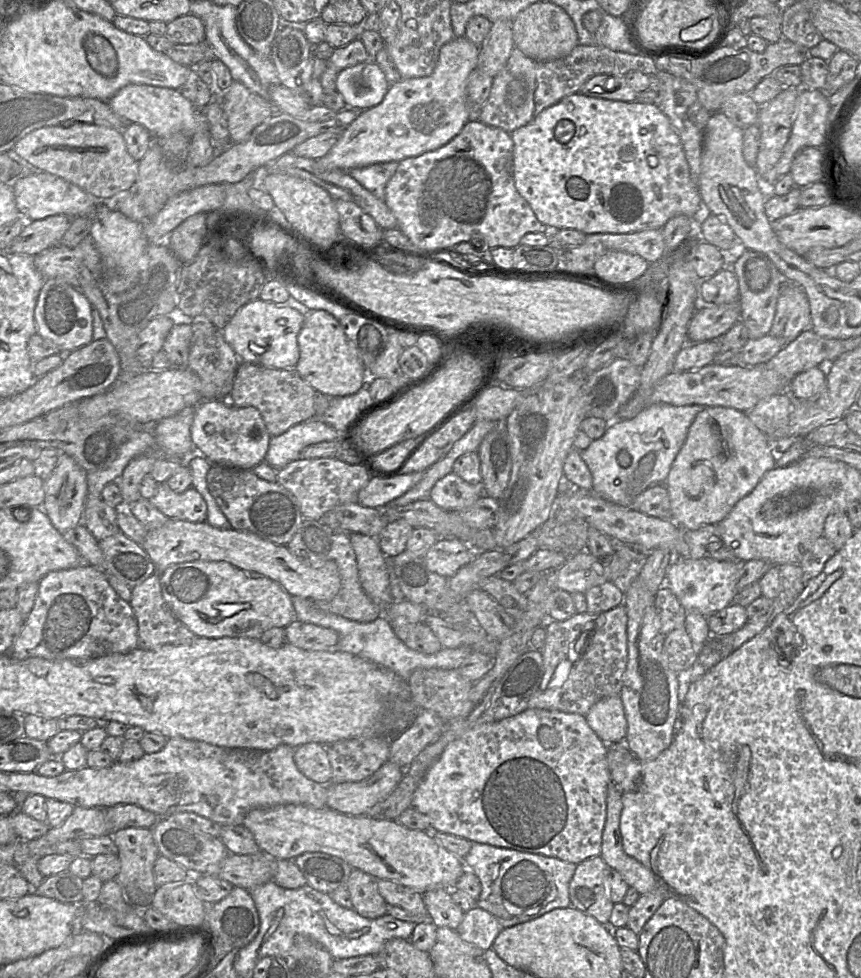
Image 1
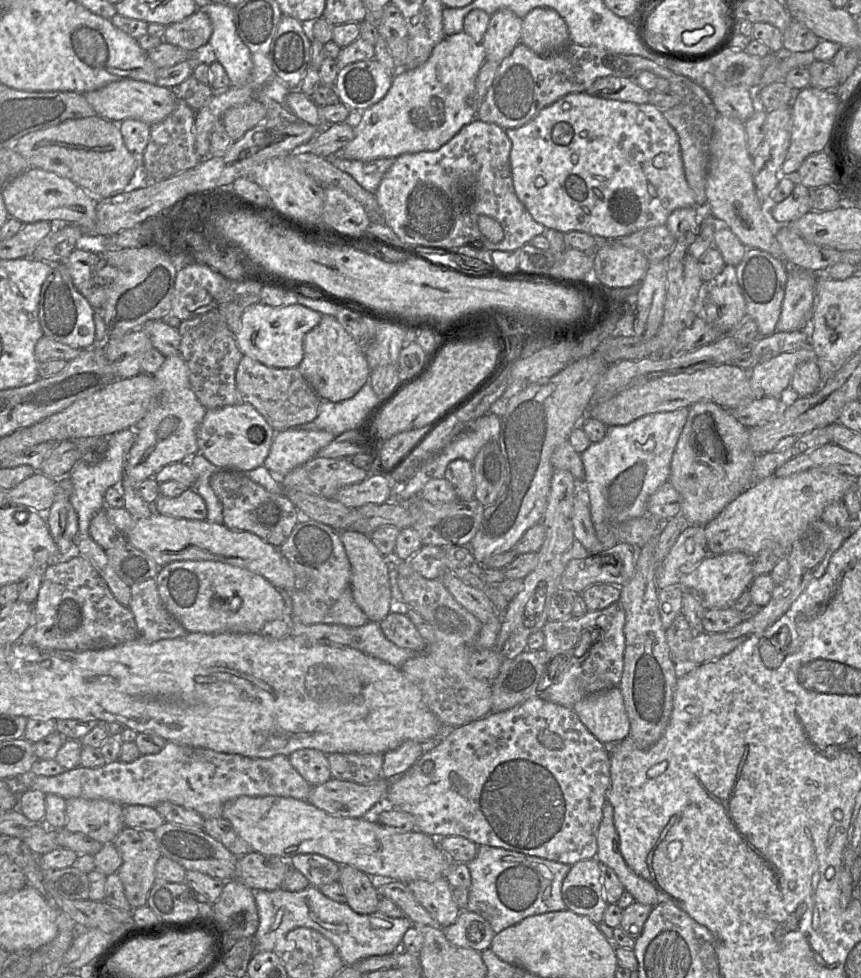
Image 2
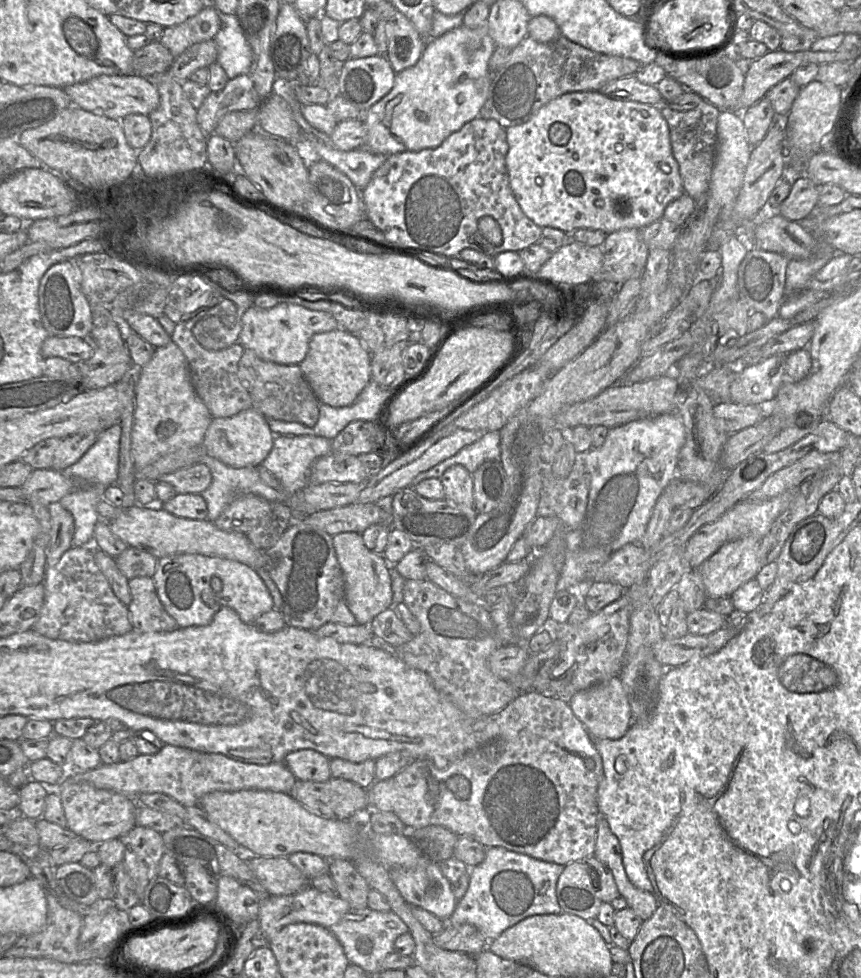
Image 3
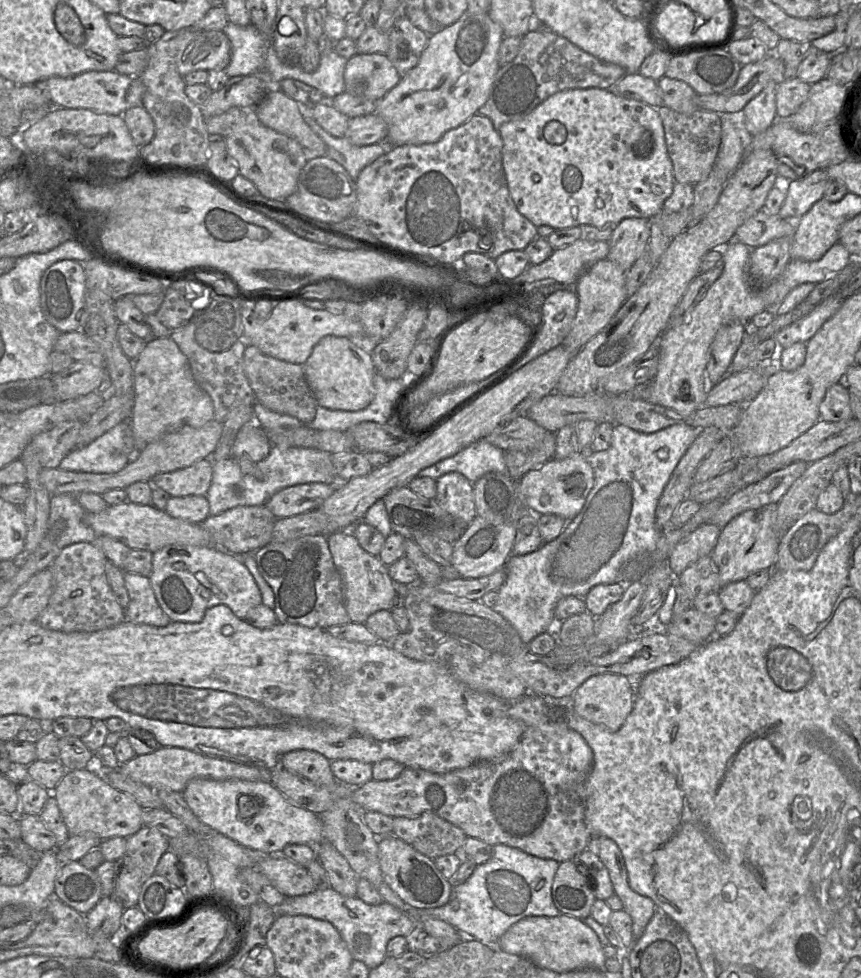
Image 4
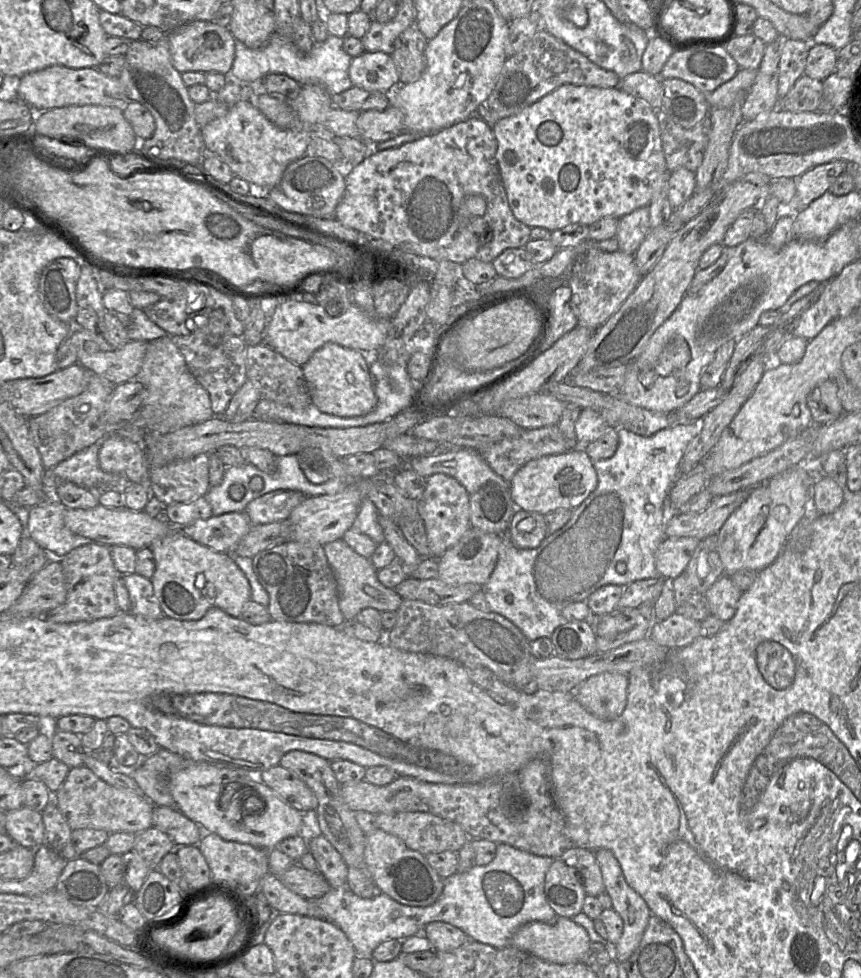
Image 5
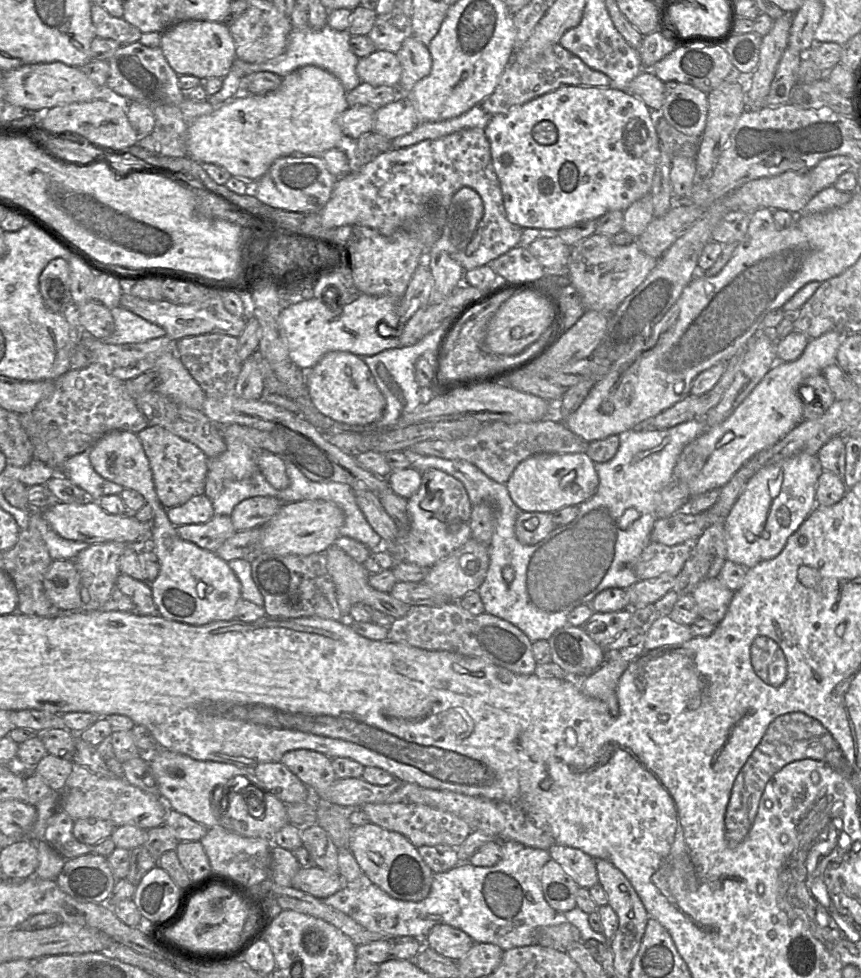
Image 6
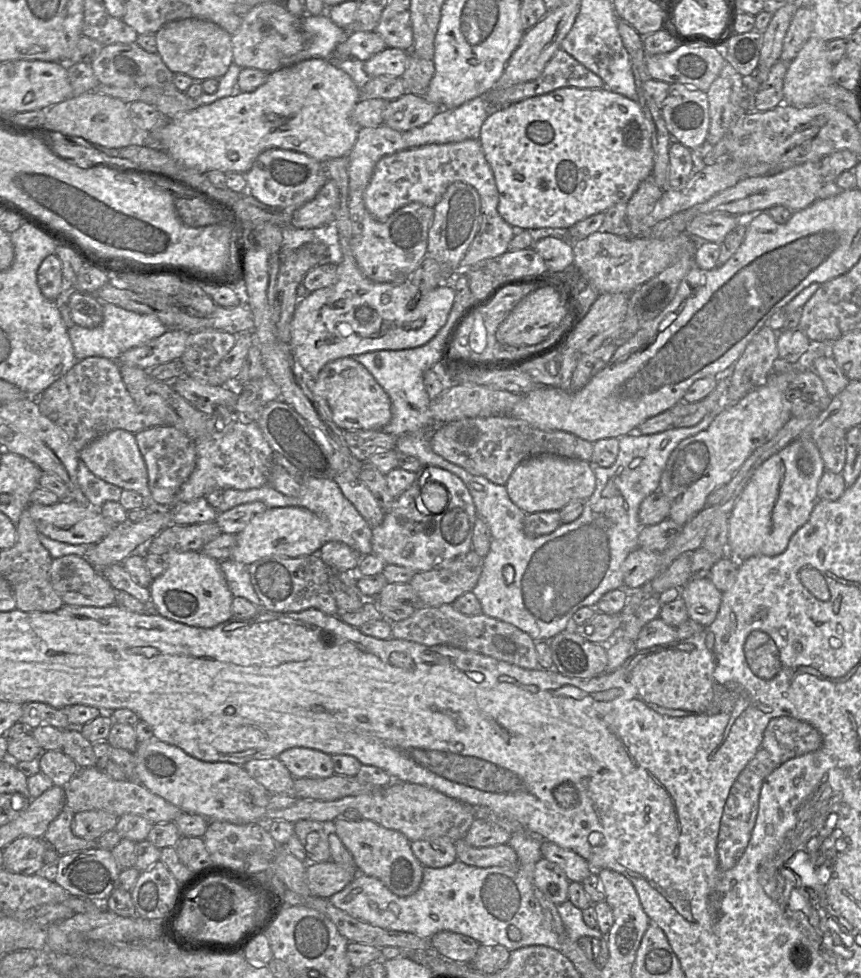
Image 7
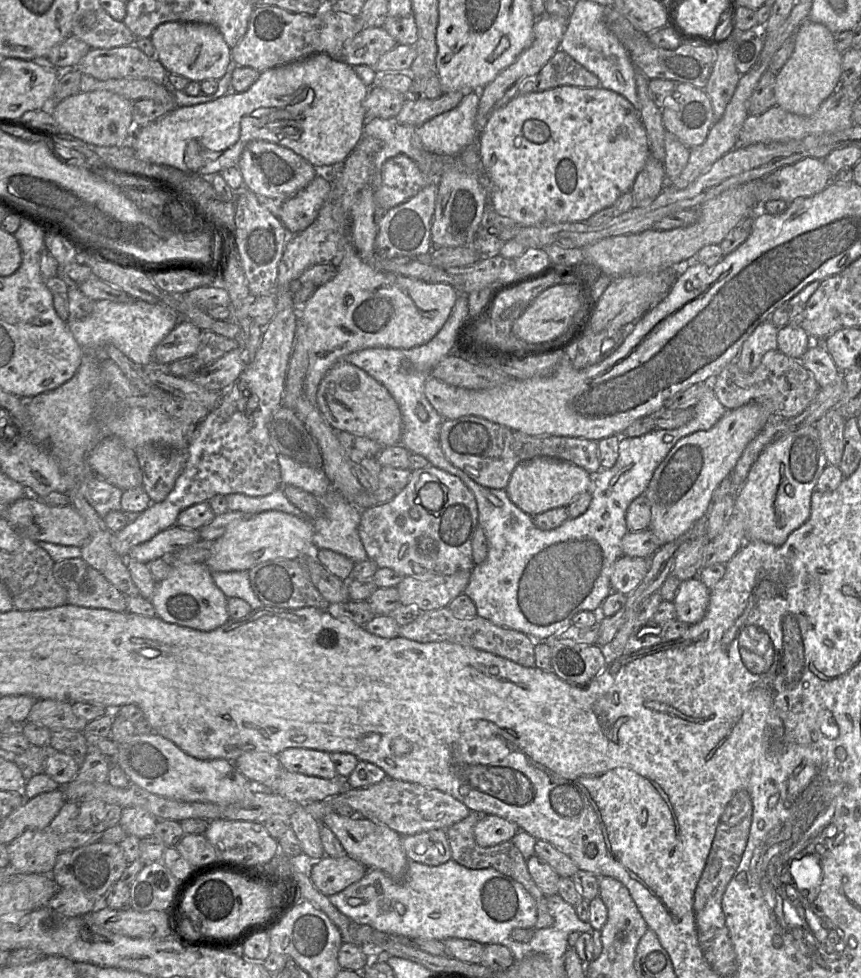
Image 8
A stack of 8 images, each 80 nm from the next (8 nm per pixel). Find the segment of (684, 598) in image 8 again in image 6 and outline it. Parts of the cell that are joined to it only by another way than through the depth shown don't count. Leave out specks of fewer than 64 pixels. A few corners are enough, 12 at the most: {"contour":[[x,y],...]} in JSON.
{"contour":[[714,577],[691,594],[699,616],[717,625],[734,592]]}

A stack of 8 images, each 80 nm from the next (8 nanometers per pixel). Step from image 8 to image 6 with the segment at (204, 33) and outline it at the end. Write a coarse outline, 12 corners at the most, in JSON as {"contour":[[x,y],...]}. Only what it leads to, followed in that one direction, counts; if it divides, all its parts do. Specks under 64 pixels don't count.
{"contour":[[180,21],[161,33],[178,74],[224,78],[236,59],[229,25]]}

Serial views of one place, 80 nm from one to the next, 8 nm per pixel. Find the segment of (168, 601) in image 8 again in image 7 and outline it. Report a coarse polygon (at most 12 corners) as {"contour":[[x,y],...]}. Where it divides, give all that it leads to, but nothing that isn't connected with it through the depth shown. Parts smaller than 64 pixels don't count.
{"contour":[[170,551],[149,586],[155,612],[213,628],[232,618],[220,561]]}

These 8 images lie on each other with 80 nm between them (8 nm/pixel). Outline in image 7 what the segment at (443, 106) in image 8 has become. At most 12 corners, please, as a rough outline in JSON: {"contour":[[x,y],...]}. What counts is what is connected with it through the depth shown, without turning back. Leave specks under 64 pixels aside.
{"contour":[[405,93],[388,103],[383,124],[403,133],[442,110]]}

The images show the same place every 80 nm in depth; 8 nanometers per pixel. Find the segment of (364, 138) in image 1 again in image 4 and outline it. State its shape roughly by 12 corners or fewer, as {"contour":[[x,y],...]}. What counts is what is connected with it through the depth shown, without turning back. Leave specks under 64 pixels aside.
{"contour":[[488,13],[429,37],[377,102],[391,146],[435,143],[487,102]]}

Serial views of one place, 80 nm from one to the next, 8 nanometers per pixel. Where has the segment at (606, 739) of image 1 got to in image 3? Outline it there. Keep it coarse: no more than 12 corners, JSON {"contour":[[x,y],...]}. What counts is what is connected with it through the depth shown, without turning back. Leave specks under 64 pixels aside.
{"contour":[[619,676],[569,704],[593,738],[620,739],[632,724]]}

